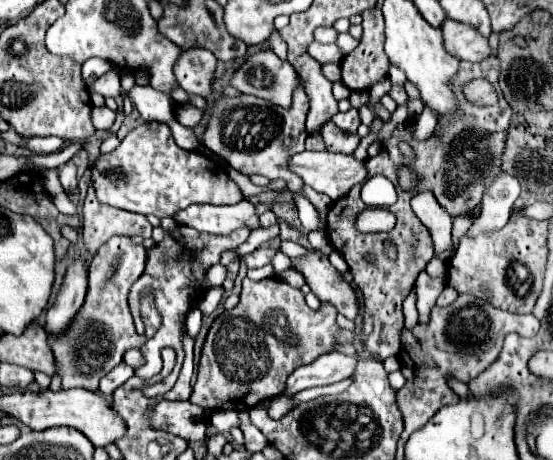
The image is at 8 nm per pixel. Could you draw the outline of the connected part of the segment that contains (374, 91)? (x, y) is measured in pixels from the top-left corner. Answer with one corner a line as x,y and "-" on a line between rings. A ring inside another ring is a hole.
386,76
381,82
378,82
375,86
369,90
369,101
367,103
367,106
373,110
375,113
375,116
377,116
376,113
376,104
381,100
381,98
389,93
391,90
391,82
389,80
389,77

